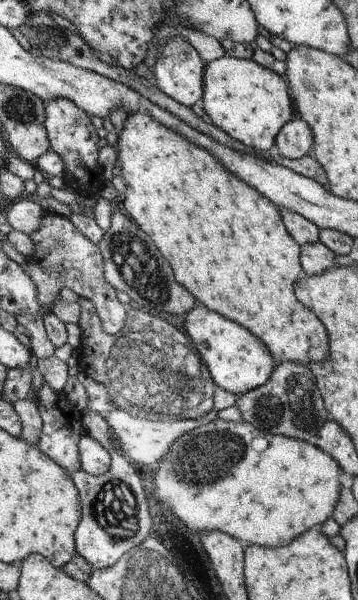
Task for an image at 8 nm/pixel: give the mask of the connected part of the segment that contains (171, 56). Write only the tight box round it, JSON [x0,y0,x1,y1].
[154,36,206,108]

